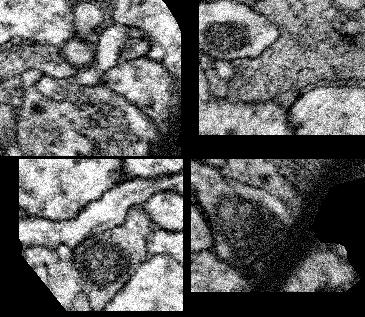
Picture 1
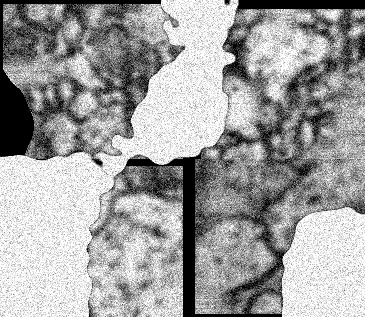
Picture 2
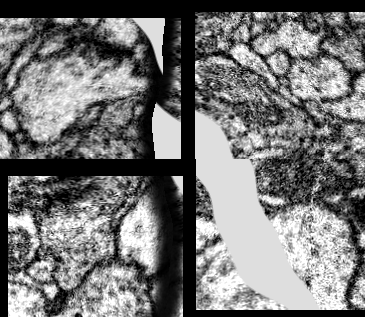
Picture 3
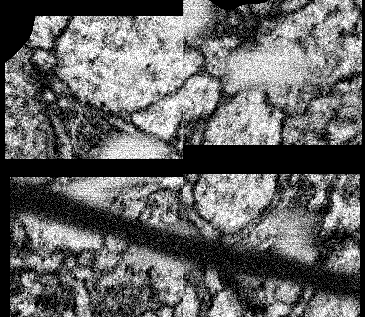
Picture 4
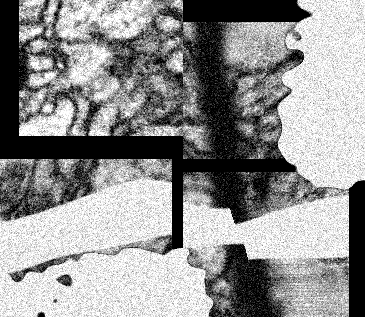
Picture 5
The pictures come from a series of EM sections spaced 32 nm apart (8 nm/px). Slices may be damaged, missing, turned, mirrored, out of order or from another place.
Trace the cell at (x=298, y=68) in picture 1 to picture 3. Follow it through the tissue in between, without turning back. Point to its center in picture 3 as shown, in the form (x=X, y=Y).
(x=73, y=205)

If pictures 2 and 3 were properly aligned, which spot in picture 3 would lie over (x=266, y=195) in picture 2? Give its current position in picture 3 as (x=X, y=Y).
(x=86, y=258)

